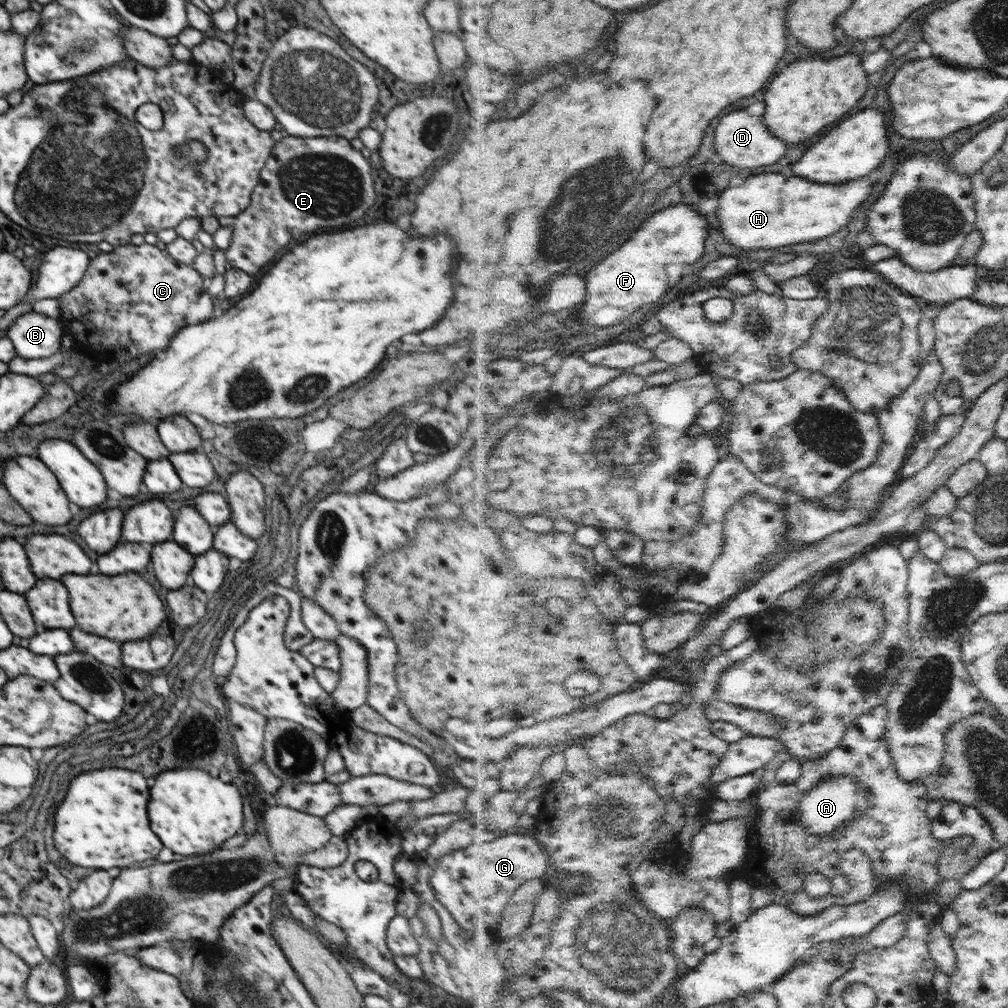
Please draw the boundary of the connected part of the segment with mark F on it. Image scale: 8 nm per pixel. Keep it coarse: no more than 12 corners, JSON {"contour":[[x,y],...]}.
{"contour":[[694,206],[656,212],[590,272],[584,322],[614,326],[704,258]]}

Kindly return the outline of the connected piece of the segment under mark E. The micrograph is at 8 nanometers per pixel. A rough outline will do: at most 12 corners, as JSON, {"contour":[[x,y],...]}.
{"contour":[[346,138],[276,142],[232,218],[229,268],[258,274],[296,240],[374,204]]}

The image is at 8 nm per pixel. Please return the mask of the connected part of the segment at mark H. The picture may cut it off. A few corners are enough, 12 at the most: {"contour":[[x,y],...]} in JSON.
{"contour":[[760,174],[720,198],[746,250],[834,236],[872,192]]}

